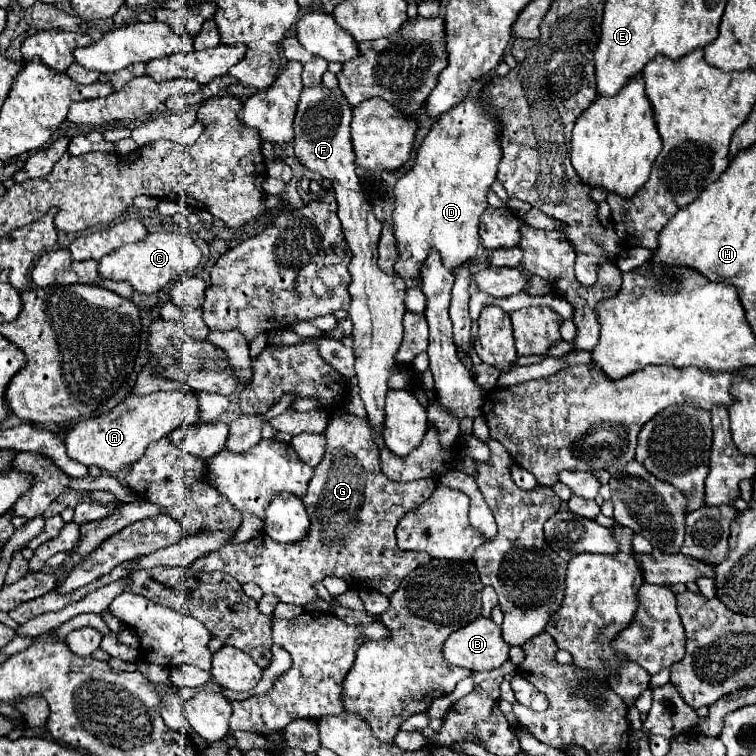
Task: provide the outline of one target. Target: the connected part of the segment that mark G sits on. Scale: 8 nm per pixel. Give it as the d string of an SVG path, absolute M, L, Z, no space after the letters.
M342 414L330 418L322 434L326 438L326 452L314 468L306 496L302 496L312 518L310 538L298 544L282 544L260 534L244 544L226 544L216 552L200 556L192 570L222 570L240 584L256 582L264 592L276 594L280 602L304 606L320 600L314 586L328 576L342 578L356 590L372 588L390 596L412 570L432 560L426 552L400 550L394 530L400 516L418 508L430 496L436 482L424 478L418 482L390 482L380 472L380 452L370 446L368 420L360 416Z

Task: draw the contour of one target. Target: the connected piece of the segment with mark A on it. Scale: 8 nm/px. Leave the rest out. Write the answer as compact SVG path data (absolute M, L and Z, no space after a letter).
M158 392L150 396L130 396L120 402L112 412L74 424L72 430L66 432L64 444L72 460L84 466L98 466L110 474L118 474L138 462L150 442L170 436L182 424L196 422L200 422L200 416L198 398L194 394Z

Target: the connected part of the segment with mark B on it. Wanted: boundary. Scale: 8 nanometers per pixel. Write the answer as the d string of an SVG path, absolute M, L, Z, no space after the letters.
M484 616L476 618L474 622L466 624L464 628L458 628L444 642L444 656L448 658L448 662L462 666L462 668L476 670L476 672L500 668L508 660L508 652L510 652L510 646L502 640L502 628L498 624L494 624L492 618L484 618Z

